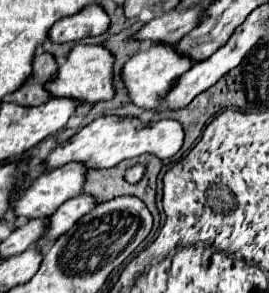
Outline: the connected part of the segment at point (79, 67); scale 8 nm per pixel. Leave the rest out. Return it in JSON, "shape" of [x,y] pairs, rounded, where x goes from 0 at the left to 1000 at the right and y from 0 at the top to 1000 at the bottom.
{"shape":[[[279,154],[249,208],[212,235],[204,263],[175,276],[175,311],[190,331],[249,331],[279,338],[294,352],[361,352],[420,331],[420,297],[413,297],[413,256],[420,256],[420,188],[375,160],[375,154]]]}

